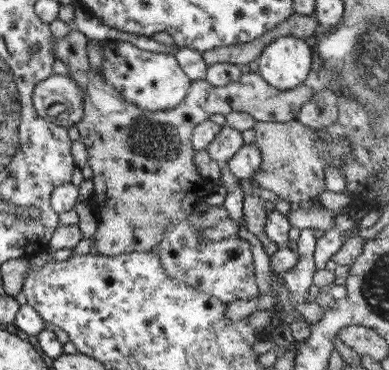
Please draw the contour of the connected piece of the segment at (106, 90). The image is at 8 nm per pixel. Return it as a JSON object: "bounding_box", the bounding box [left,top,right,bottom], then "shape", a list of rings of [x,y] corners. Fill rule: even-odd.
{"bounding_box":[51,27,344,256],"shape":[[[71,27],[64,37],[52,38],[51,53],[54,60],[61,61],[68,68],[67,75],[74,79],[77,89],[83,94],[81,104],[84,112],[75,127],[79,133],[79,141],[84,144],[88,154],[88,166],[92,170],[93,193],[90,199],[98,205],[98,214],[96,232],[90,240],[100,255],[114,256],[130,251],[148,251],[160,242],[172,218],[188,218],[194,205],[214,191],[216,184],[202,178],[192,163],[194,152],[190,145],[190,134],[196,124],[208,120],[214,113],[225,116],[232,111],[248,113],[256,122],[284,123],[294,120],[300,107],[308,102],[316,91],[330,89],[338,94],[344,86],[341,83],[342,77],[335,70],[328,70],[323,65],[316,71],[310,71],[303,83],[297,87],[282,91],[267,85],[257,73],[248,72],[240,74],[236,81],[223,87],[210,86],[203,79],[191,80],[187,95],[177,107],[166,111],[142,111],[125,103],[109,84],[106,85],[102,73],[92,73],[89,70],[87,42],[87,38],[80,31]]]}

